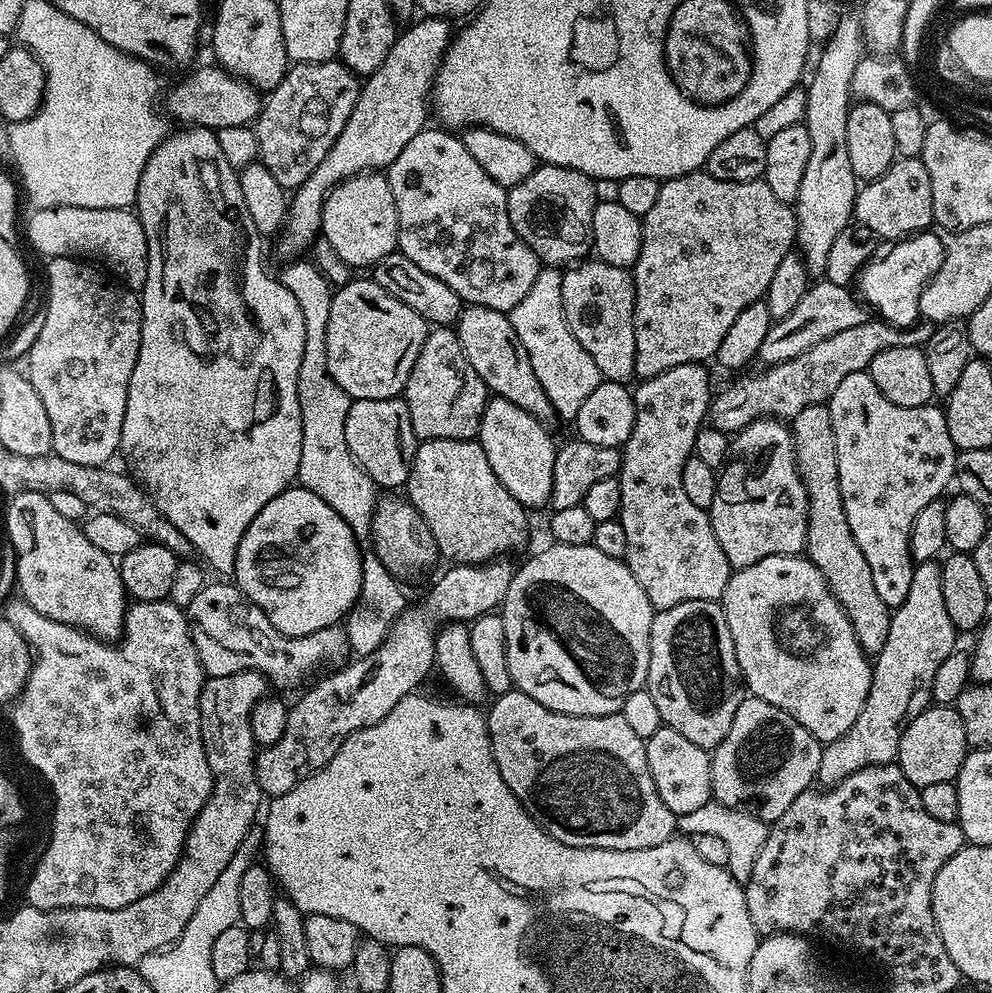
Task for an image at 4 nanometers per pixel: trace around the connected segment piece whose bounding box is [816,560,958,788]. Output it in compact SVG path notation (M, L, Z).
M936 560L917 563L912 570L906 598L892 612L886 646L875 653L870 694L866 694L862 714L858 714L854 726L850 726L842 738L821 747L816 780L822 782L824 788L833 788L863 768L895 761L904 726L933 703L934 673L952 652L957 651L956 639L956 627L950 622L946 601L942 599L940 564Z

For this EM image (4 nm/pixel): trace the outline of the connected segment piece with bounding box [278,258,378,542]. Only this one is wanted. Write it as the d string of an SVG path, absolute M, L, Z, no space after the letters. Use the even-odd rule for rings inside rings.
M308 258L285 263L278 279L294 294L306 325L306 346L302 350L302 366L298 370L298 402L302 410L302 462L298 462L296 480L299 487L318 494L330 510L336 510L350 526L357 540L364 542L372 535L372 513L376 510L378 485L362 470L346 446L346 414L352 397L330 378L326 366L326 325L330 322L330 302L334 291L320 269Z

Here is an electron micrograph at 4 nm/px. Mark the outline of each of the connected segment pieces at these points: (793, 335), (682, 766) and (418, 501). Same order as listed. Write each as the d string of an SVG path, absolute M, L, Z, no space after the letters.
M827 278L809 285L798 306L771 325L765 341L762 342L759 359L764 359L764 364L768 366L784 363L834 334L864 324L870 319L869 309L856 296L855 299L850 291L852 290L847 285L830 282Z
M662 726L646 741L646 758L658 798L679 818L682 814L691 814L698 806L706 806L712 795L712 757L709 749L694 746L678 730Z
M476 438L419 441L406 499L430 526L437 553L452 564L486 564L508 554L511 548L522 547L528 536L529 513L498 482L498 474L490 470L486 450Z

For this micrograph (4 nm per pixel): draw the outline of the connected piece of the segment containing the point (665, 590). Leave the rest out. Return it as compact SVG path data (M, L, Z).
M703 363L674 366L649 380L640 380L634 388L636 417L634 430L622 446L619 522L626 530L626 554L628 569L638 578L638 586L646 594L656 612L670 606L678 606L691 600L719 601L726 590L727 580L734 571L731 562L722 554L718 538L712 529L711 515L705 509L694 506L686 489L682 487L682 466L694 455L692 447L701 428L705 427L713 393L708 393L708 372Z

